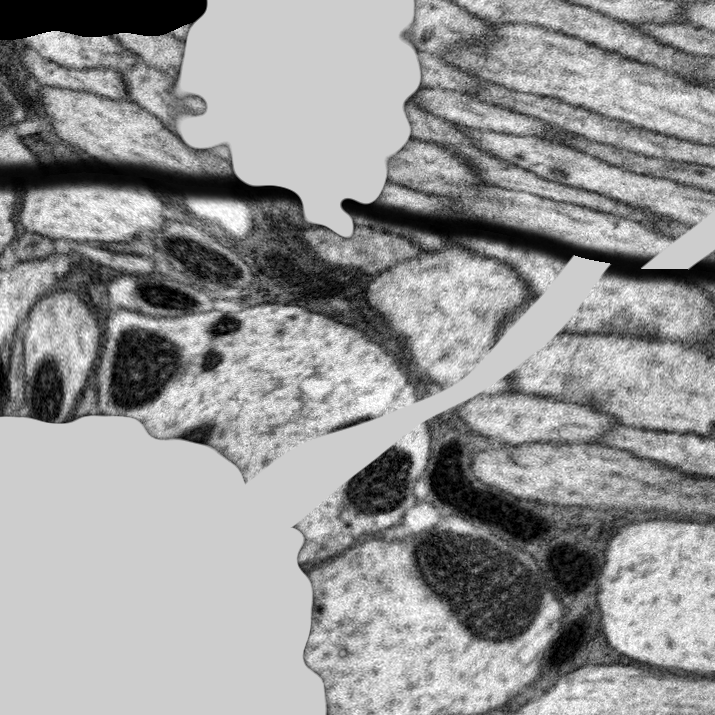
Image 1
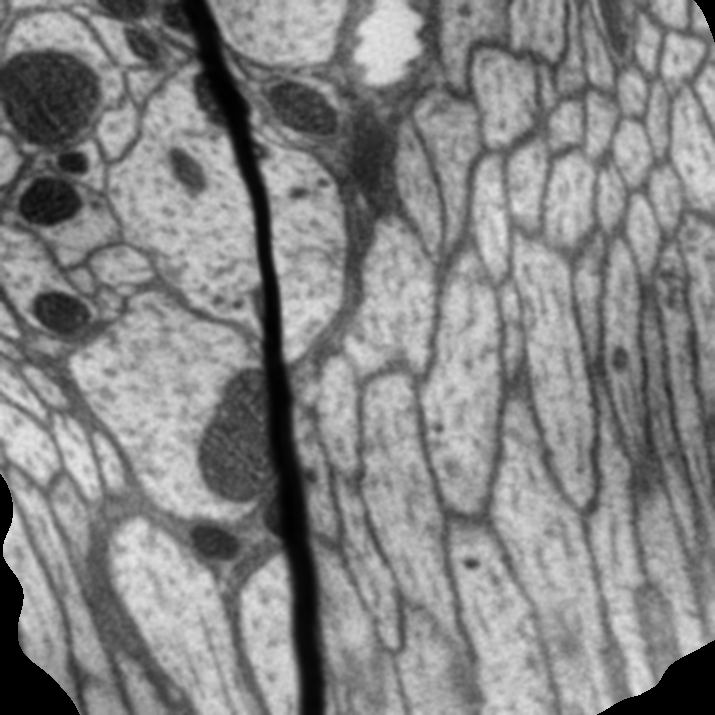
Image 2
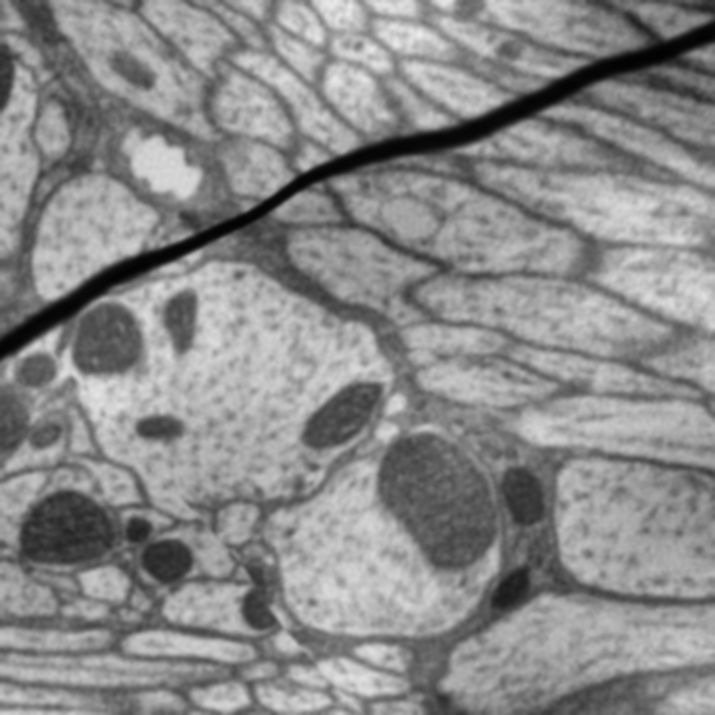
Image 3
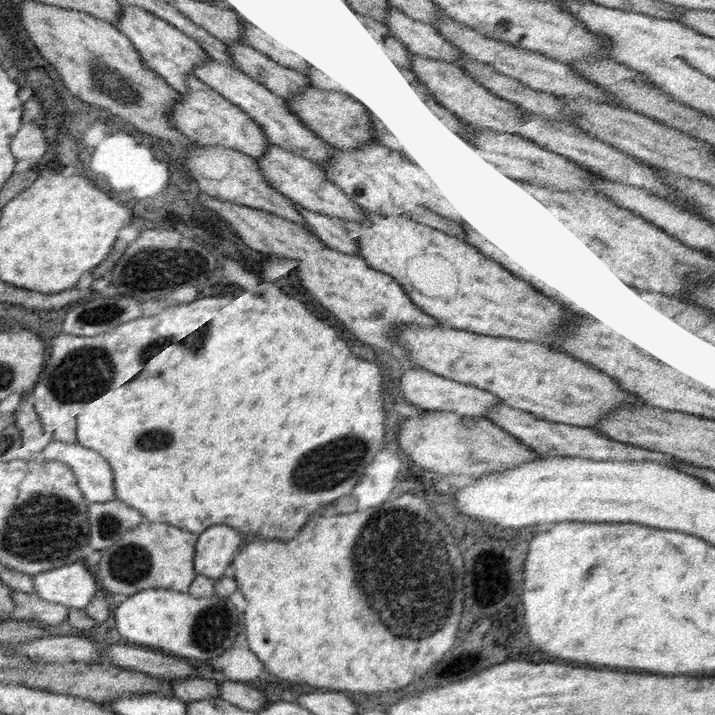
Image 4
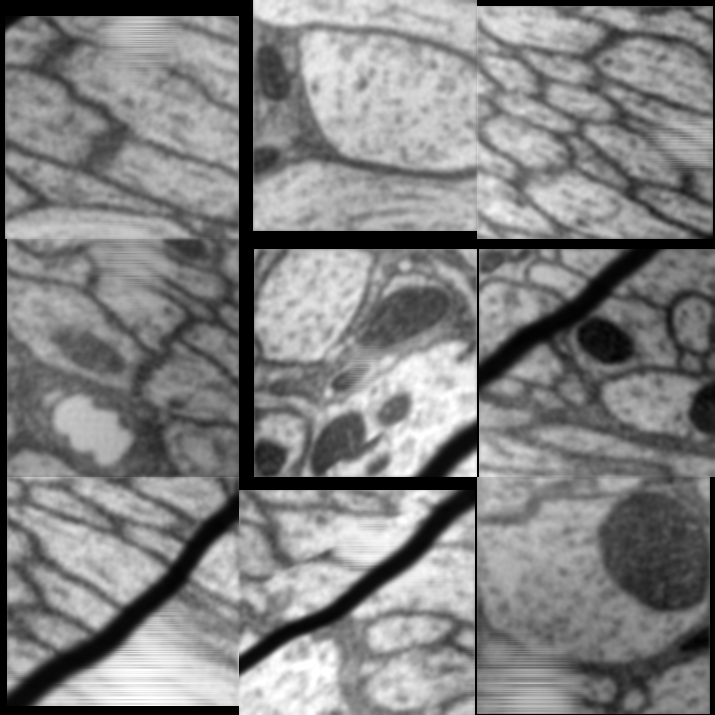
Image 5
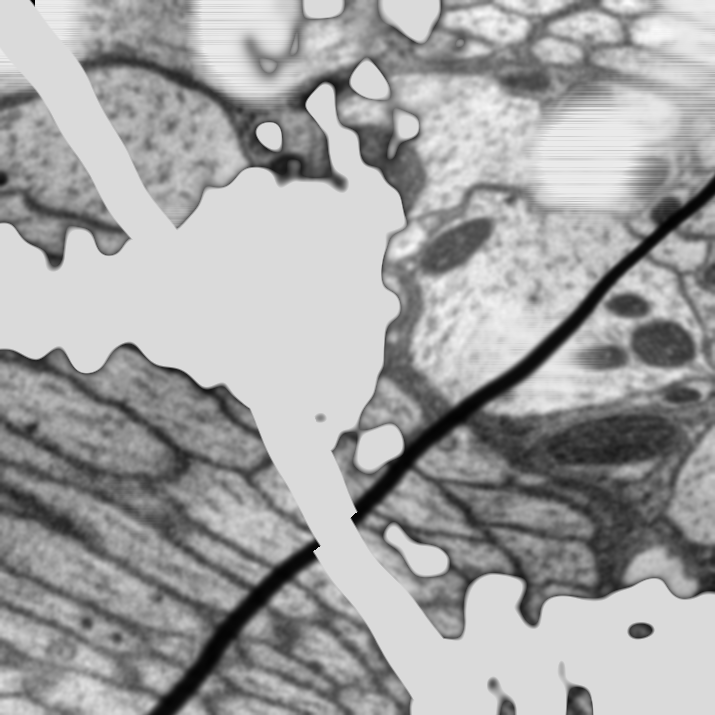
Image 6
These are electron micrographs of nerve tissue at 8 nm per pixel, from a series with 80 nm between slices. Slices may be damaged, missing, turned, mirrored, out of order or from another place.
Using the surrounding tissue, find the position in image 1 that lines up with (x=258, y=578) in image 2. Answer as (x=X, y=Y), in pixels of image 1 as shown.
(x=607, y=621)

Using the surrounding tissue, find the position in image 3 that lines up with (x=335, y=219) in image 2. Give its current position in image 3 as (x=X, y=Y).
(x=287, y=292)

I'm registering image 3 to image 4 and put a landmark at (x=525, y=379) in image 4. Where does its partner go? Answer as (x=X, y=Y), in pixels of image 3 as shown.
(x=516, y=311)

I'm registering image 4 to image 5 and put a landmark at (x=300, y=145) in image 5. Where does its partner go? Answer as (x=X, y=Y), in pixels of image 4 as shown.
(x=499, y=648)

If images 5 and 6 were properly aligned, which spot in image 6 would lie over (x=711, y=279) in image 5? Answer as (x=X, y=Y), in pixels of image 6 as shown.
(x=523, y=216)

